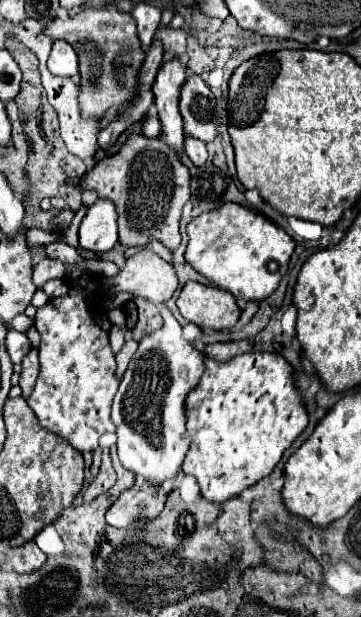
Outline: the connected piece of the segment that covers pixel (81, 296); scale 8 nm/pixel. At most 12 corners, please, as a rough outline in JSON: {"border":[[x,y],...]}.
{"border":[[74,268],[36,312],[26,402],[78,452],[114,432],[120,382],[96,324],[101,279]]}

